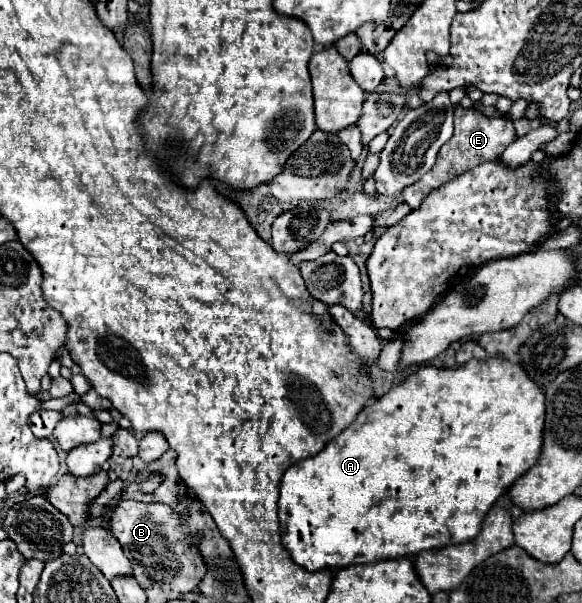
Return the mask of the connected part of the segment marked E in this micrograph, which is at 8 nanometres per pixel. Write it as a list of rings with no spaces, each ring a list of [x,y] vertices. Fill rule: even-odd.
[[[456,105],[456,115],[454,115],[454,135],[448,143],[442,145],[434,167],[414,185],[408,185],[404,189],[404,201],[410,205],[410,209],[418,209],[418,205],[422,203],[422,199],[428,195],[428,191],[438,189],[440,185],[448,183],[450,179],[462,175],[464,171],[474,169],[476,165],[490,161],[490,159],[498,159],[502,149],[506,149],[512,141],[516,141],[516,129],[514,123],[508,117],[486,117],[476,109],[464,109],[460,105]]]

